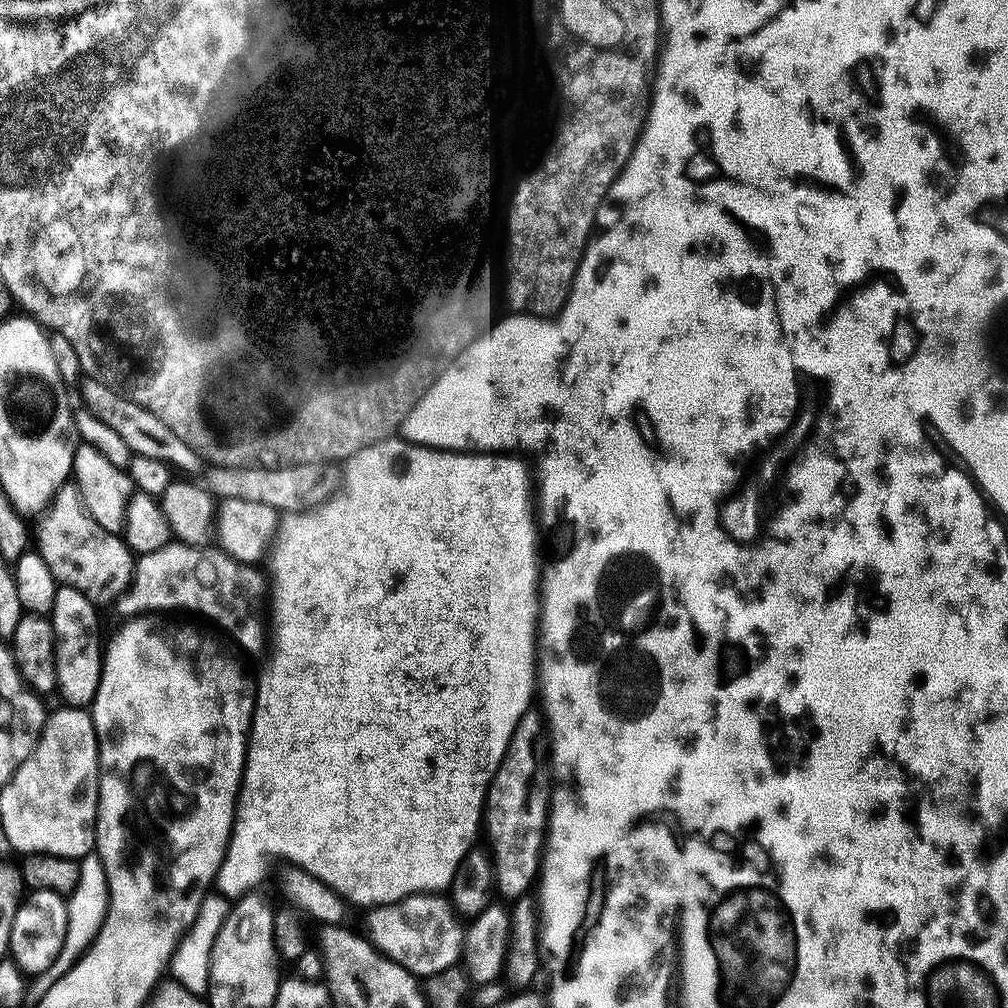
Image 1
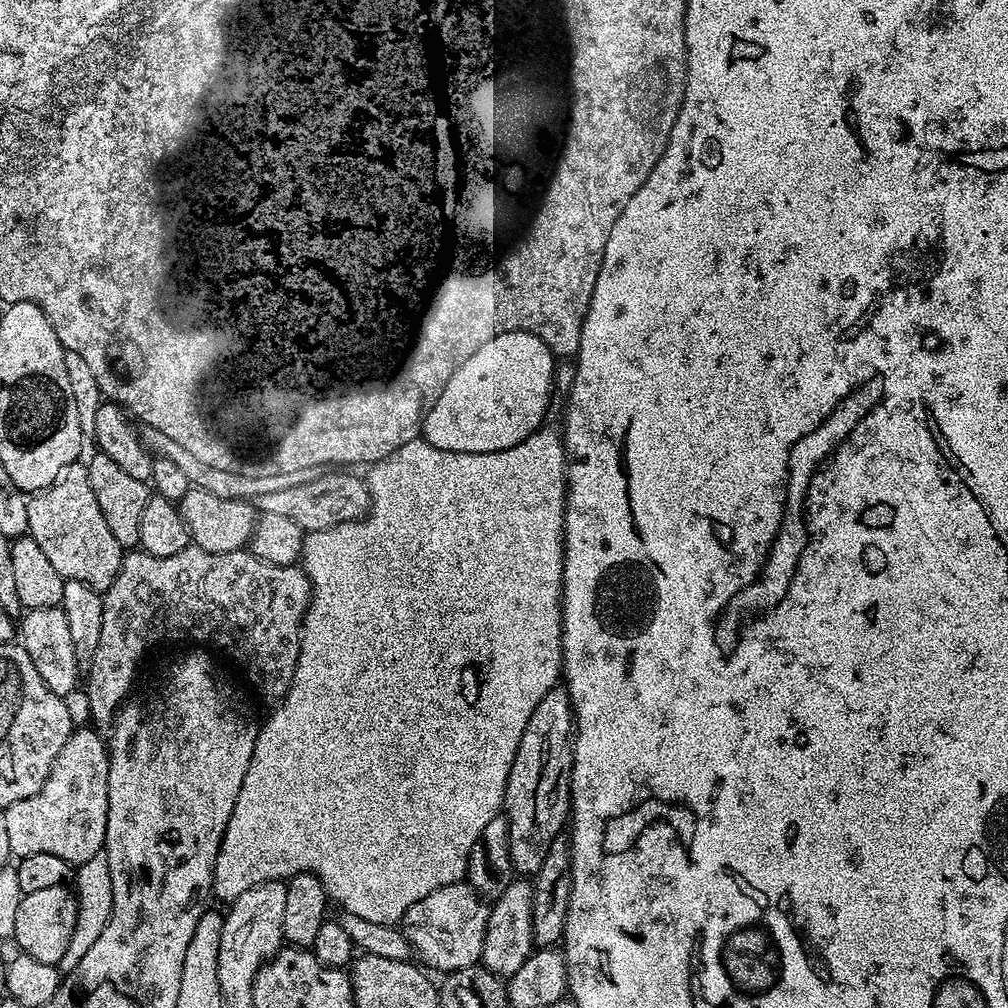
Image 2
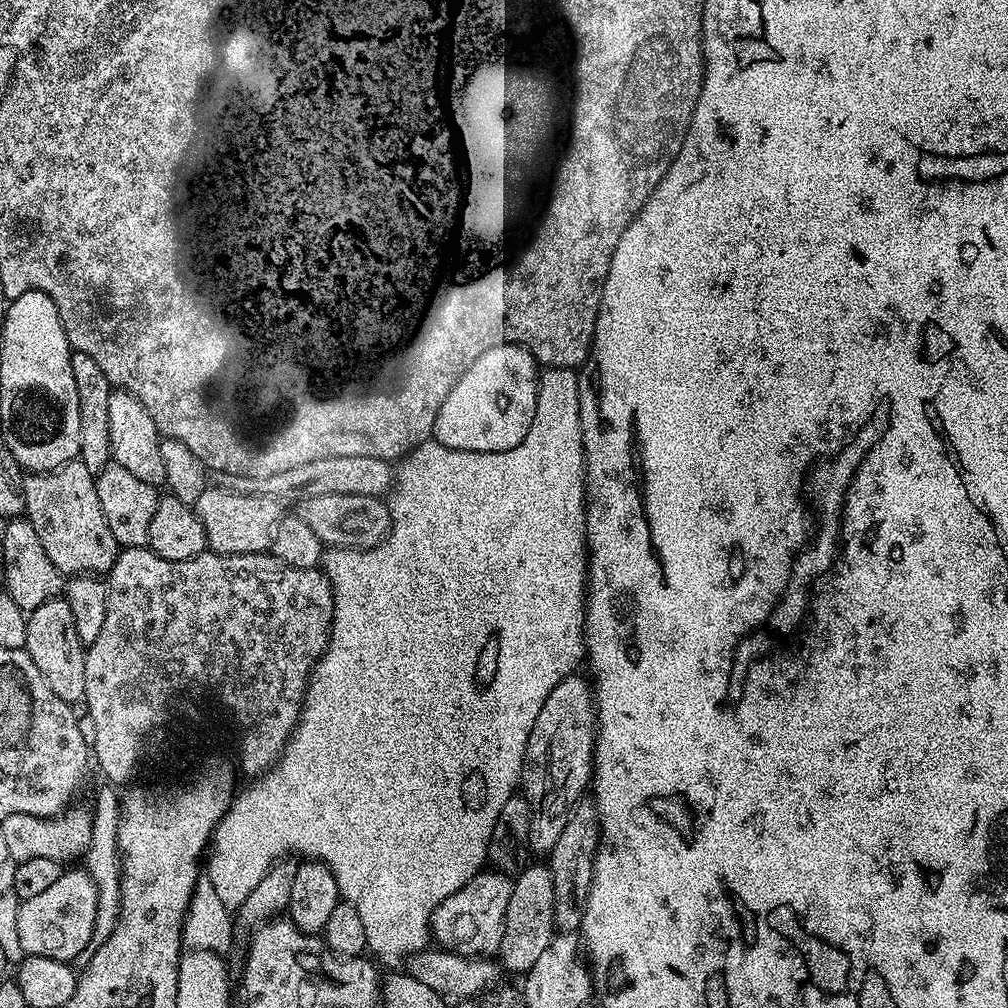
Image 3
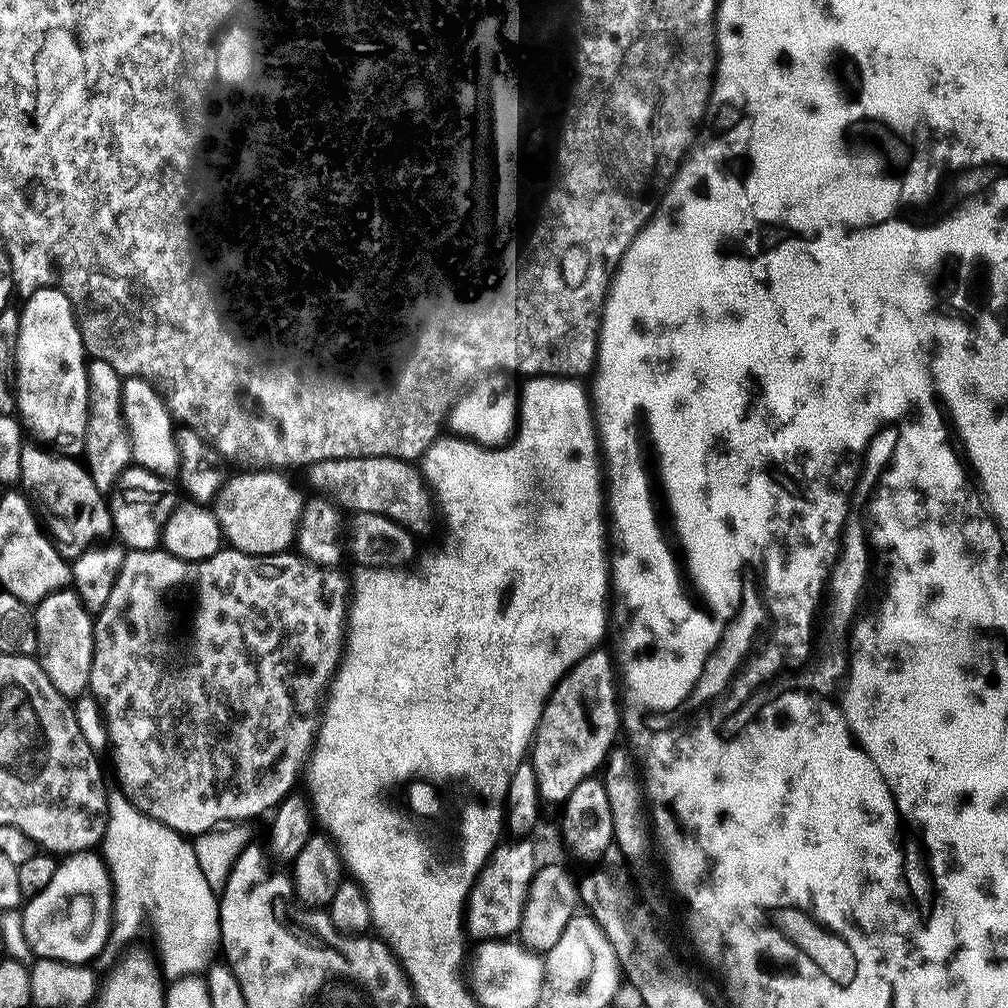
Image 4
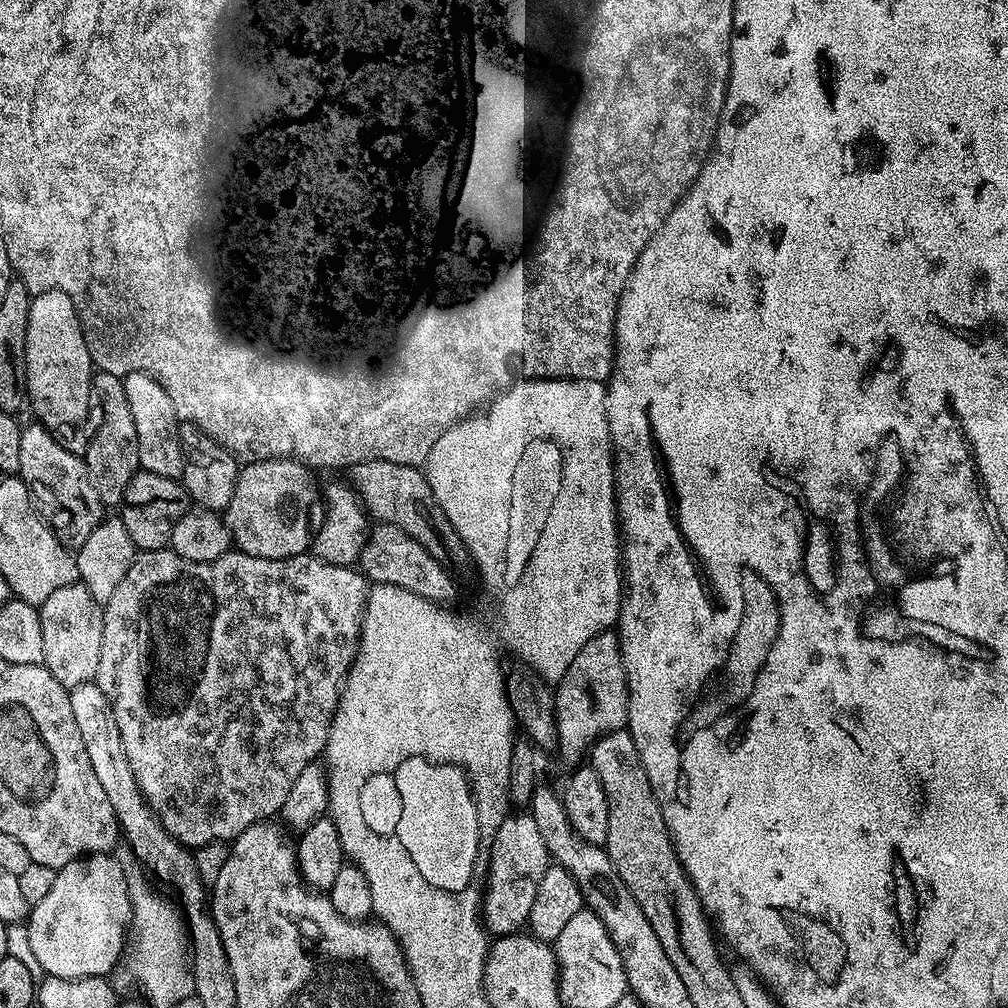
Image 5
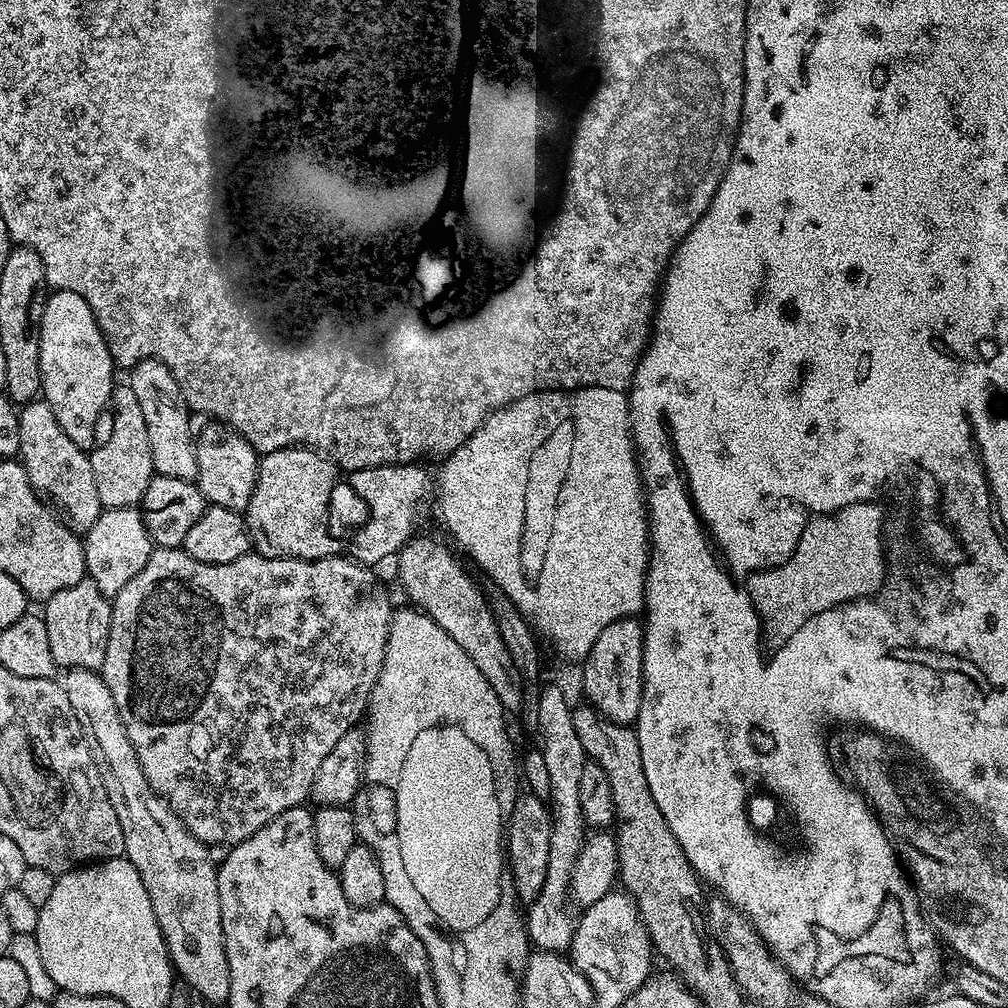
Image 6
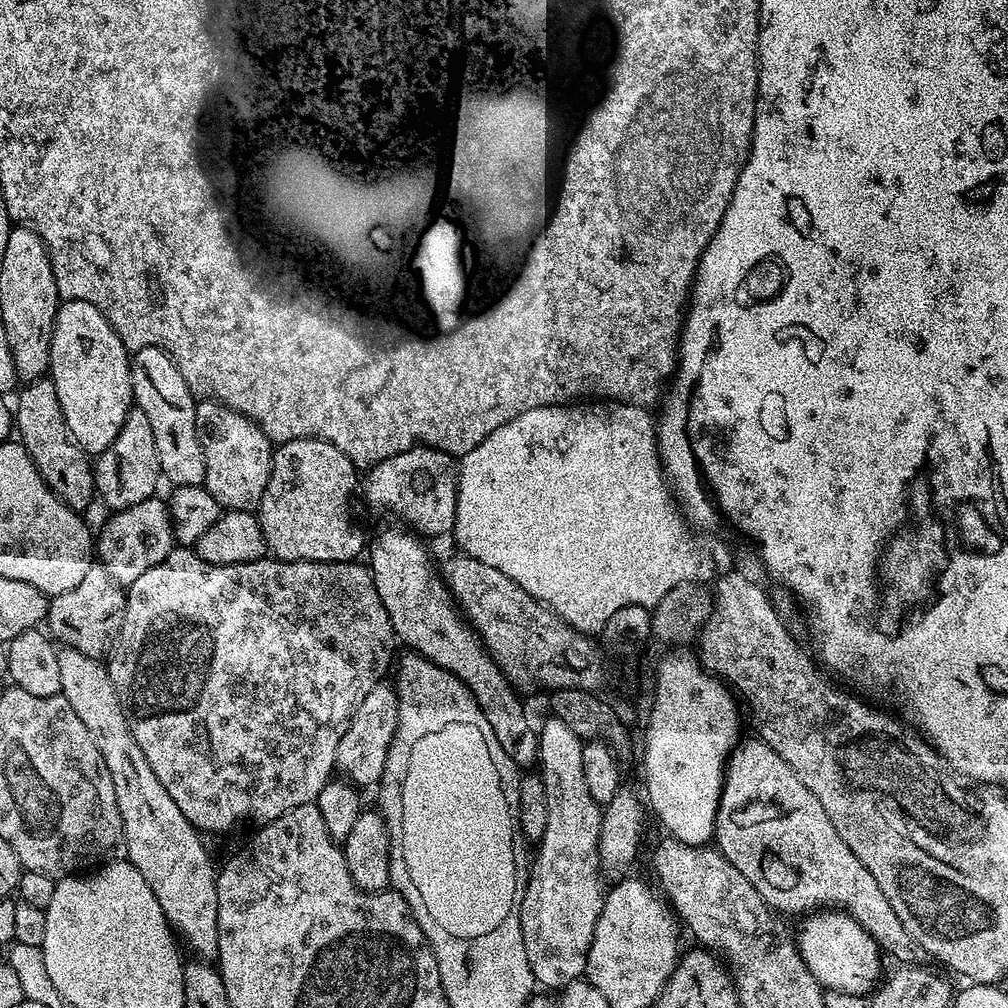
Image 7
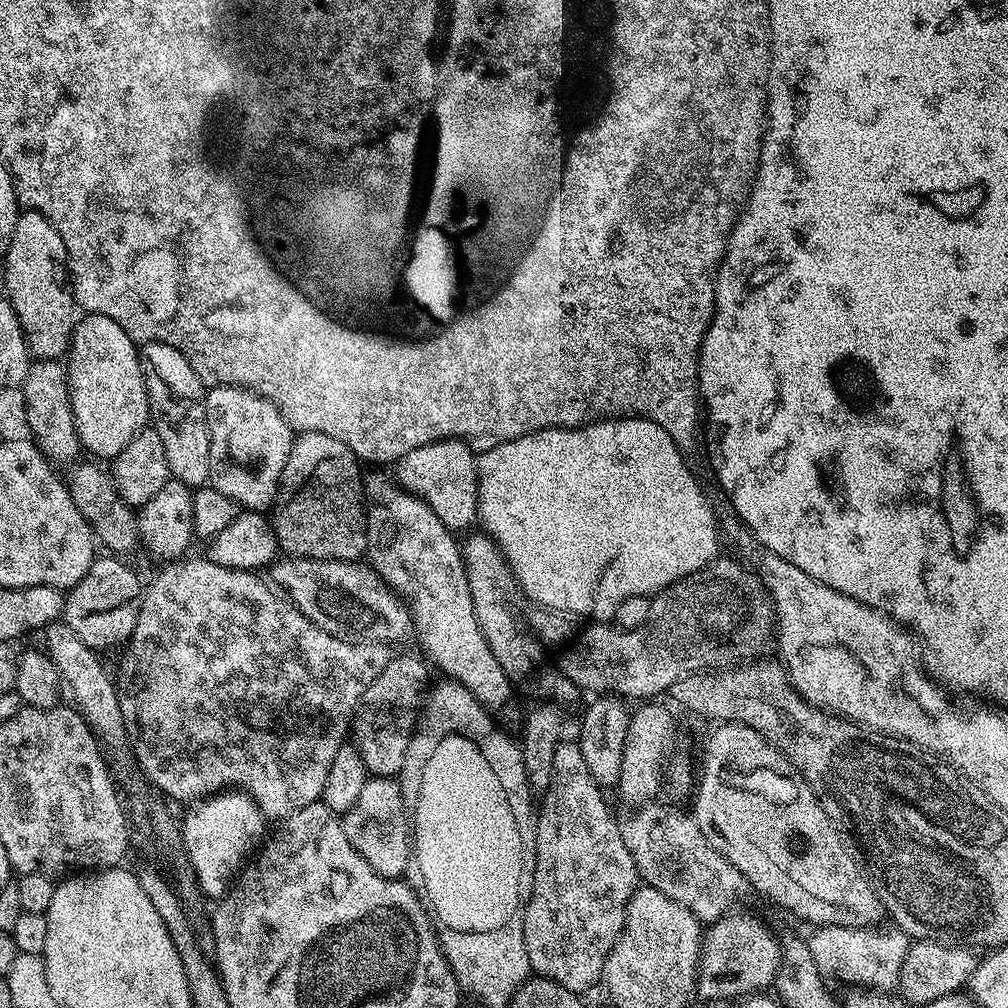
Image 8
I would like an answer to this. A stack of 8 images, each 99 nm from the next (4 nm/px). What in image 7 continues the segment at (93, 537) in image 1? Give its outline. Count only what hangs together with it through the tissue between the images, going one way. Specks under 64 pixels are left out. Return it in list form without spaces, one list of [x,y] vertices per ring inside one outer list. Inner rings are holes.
[[[50,378],[31,380],[19,389],[16,398],[16,404],[14,400],[14,428],[18,433],[19,443],[23,444],[30,454],[38,474],[42,474],[46,486],[50,486],[52,493],[62,502],[66,502],[66,506],[70,506],[78,513],[83,513],[84,508],[90,507],[96,496],[94,464],[88,453],[72,439],[70,426],[66,426],[66,418],[62,418],[62,405],[58,402],[58,390],[54,390],[54,382]]]

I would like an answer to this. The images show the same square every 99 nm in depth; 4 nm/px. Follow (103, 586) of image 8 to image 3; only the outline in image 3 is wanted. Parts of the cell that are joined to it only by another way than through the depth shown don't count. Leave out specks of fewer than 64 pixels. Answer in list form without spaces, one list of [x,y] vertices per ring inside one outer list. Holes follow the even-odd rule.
[[[67,599],[47,600],[28,616],[26,626],[26,642],[24,648],[30,654],[34,666],[42,670],[42,678],[66,703],[79,705],[84,699],[86,690],[86,647],[78,638],[78,626],[74,622],[74,614],[70,610]]]

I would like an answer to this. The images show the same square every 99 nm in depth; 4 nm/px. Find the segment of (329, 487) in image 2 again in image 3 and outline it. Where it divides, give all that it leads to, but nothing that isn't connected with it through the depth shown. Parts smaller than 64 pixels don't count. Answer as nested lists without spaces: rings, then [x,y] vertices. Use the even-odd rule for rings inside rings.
[[[326,494],[307,496],[298,500],[294,515],[314,530],[325,545],[334,544],[336,548],[355,548],[363,550],[374,548],[387,539],[392,529],[391,509],[381,498],[368,495]]]

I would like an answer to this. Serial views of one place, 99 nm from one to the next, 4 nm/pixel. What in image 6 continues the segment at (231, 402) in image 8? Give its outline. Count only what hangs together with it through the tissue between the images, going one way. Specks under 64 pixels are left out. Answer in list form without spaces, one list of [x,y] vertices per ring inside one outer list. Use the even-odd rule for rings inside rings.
[[[211,418],[195,429],[196,457],[198,458],[198,474],[194,483],[200,487],[209,505],[217,504],[226,510],[243,513],[250,502],[250,494],[254,494],[256,475],[260,465],[256,449],[246,442],[233,428]]]

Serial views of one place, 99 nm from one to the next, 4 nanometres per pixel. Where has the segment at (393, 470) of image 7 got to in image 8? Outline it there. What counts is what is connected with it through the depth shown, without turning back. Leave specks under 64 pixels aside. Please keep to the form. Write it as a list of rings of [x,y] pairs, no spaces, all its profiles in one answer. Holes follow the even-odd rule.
[[[436,440],[433,444],[418,446],[418,450],[410,450],[410,454],[406,454],[396,461],[394,479],[400,487],[424,500],[426,506],[430,506],[430,510],[434,510],[434,514],[438,514],[438,518],[442,518],[442,526],[446,526],[453,534],[460,534],[463,528],[477,523],[480,511],[478,456],[463,440]]]

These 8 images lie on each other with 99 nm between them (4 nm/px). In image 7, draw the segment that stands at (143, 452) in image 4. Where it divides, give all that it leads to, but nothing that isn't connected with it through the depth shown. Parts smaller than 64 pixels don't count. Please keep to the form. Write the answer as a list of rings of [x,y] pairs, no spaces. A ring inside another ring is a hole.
[[[143,348],[131,353],[132,399],[135,407],[146,414],[154,430],[154,446],[158,446],[160,475],[172,486],[198,486],[206,478],[206,458],[196,429],[197,399],[178,366],[163,348]]]

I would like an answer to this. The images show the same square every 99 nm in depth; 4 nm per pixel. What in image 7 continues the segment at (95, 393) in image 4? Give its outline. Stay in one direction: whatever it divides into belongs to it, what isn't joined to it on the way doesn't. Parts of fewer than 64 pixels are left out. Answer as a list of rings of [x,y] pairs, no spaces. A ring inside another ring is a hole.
[[[134,406],[129,410],[126,422],[122,422],[122,430],[118,432],[118,438],[114,438],[110,447],[95,457],[94,475],[96,496],[104,499],[108,510],[138,506],[138,502],[157,495],[156,487],[162,484],[158,446],[154,446],[154,430],[140,408]]]

